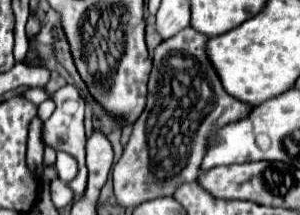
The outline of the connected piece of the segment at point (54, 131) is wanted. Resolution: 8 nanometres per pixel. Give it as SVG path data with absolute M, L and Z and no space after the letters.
M66 84L64 88L56 90L54 94L46 94L46 90L42 88L29 88L22 95L35 104L40 104L48 100L48 98L56 104L54 114L42 124L42 142L46 146L54 148L56 152L66 152L66 154L70 154L70 156L76 158L80 172L78 172L78 176L74 180L74 190L76 190L76 196L82 198L84 196L84 186L88 182L88 168L86 168L86 150L84 150L84 146L86 146L86 134L84 134L84 100L80 96L80 92L76 90L76 86Z

